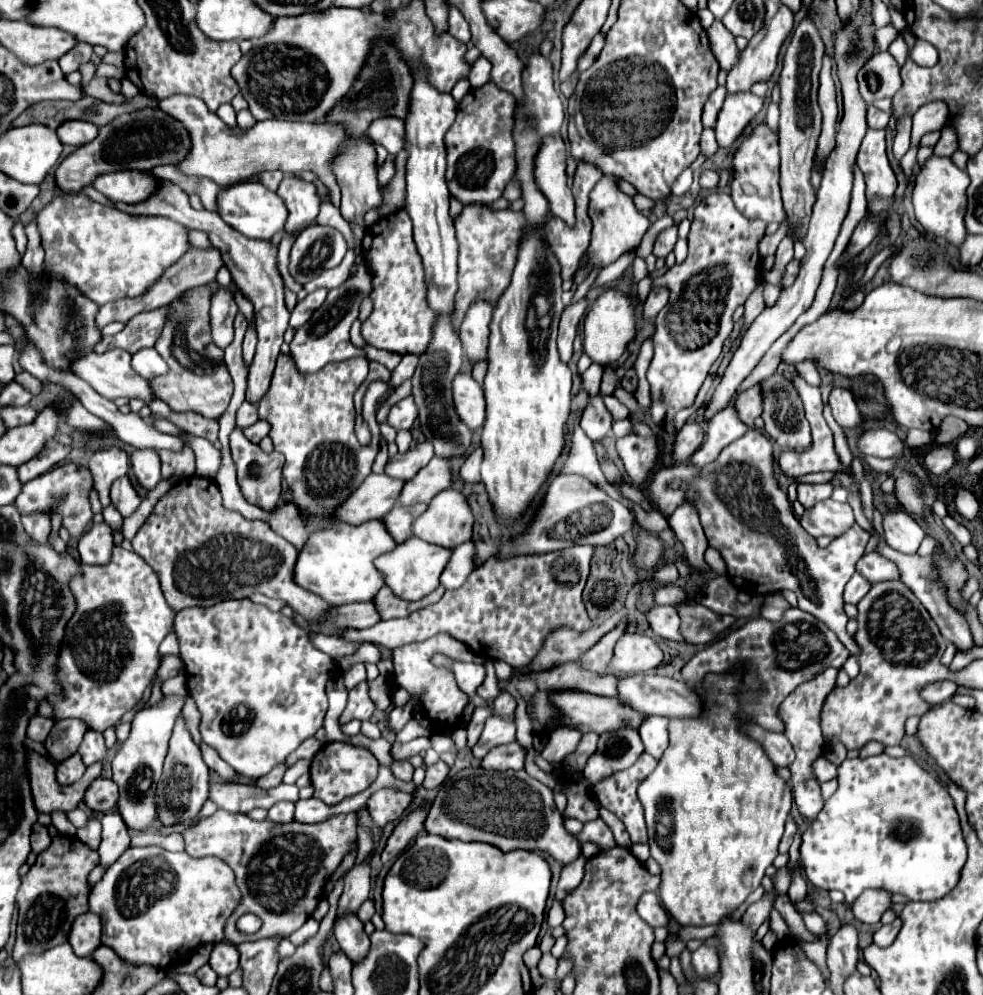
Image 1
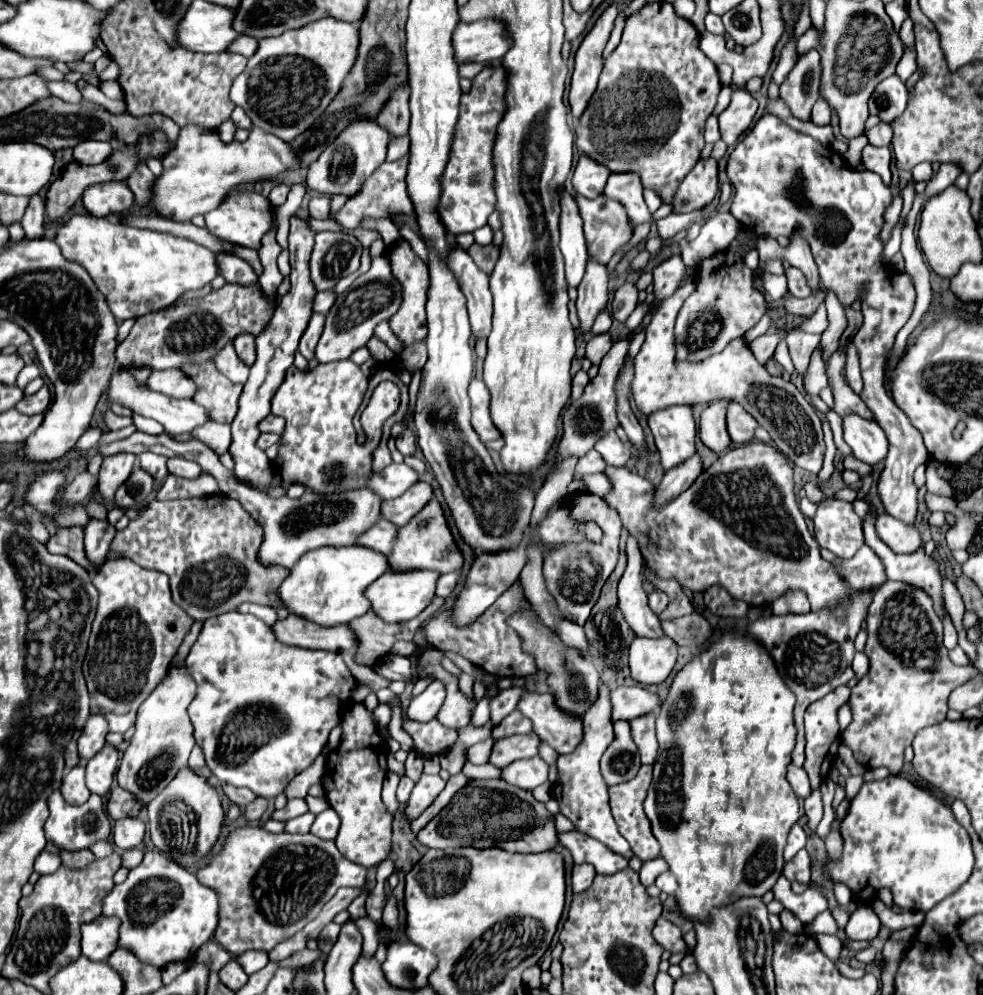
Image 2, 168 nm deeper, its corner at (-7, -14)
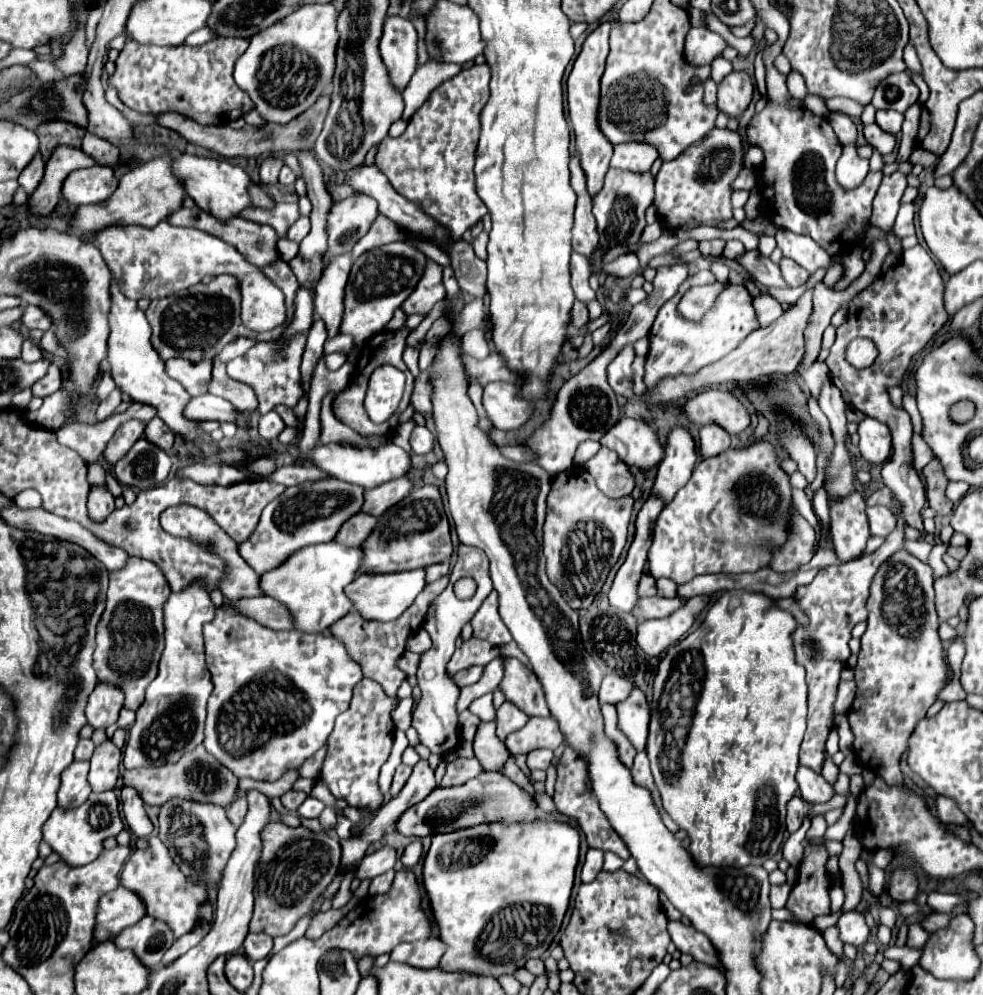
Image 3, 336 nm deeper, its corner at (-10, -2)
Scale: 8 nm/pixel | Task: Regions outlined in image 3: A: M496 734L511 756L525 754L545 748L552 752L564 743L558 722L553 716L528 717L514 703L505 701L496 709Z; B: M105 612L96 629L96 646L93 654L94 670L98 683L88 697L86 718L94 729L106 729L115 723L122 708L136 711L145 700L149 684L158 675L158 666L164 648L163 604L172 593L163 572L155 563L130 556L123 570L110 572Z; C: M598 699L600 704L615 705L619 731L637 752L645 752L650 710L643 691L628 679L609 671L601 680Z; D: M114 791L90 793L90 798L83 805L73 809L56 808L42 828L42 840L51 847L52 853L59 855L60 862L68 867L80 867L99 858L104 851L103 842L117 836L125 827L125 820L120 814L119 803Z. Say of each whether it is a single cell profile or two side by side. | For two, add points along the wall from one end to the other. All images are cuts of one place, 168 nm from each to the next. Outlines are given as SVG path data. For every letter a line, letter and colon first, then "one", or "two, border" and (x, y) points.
A: two, border (530, 718), (521, 728), (511, 733), (504, 742)
B: two, border (98, 680), (115, 682), (122, 689), (123, 707)
C: two, border (634, 686), (626, 694), (626, 697), (622, 698), (615, 705)
D: one

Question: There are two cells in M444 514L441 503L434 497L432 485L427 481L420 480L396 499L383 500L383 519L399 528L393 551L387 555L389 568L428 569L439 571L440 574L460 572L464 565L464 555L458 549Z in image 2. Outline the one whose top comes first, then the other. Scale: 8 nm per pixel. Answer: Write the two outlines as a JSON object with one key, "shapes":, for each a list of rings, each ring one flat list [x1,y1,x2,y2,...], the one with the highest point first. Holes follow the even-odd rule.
{"shapes":[[[420,480,400,497,383,500,383,519,391,521,398,528,404,527,434,498,432,485]],[[436,498,420,510,410,523,399,528,391,555,387,555,389,568,399,570,428,569,440,574,460,572,464,565,464,555,458,549,454,535,448,527,444,509]]]}

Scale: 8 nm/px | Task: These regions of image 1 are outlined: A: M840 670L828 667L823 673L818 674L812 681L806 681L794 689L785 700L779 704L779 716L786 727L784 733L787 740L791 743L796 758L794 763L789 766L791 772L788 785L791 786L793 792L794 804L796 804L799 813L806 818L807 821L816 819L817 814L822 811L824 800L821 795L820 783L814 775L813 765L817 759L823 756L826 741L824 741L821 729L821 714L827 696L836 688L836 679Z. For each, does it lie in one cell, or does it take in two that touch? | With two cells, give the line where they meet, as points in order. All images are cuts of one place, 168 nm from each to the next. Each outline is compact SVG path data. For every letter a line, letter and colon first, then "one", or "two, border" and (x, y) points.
A: one

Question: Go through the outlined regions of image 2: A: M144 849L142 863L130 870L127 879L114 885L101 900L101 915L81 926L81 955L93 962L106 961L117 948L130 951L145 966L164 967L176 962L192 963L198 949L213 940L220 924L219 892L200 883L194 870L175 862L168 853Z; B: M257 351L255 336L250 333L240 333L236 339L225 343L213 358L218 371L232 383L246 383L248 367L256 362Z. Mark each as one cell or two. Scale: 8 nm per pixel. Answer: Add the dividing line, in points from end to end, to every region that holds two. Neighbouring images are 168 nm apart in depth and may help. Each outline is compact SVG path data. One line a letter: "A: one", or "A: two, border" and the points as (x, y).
A: two, border (101, 914), (114, 917), (118, 922), (117, 947)
B: two, border (233, 340), (235, 353), (247, 367)

